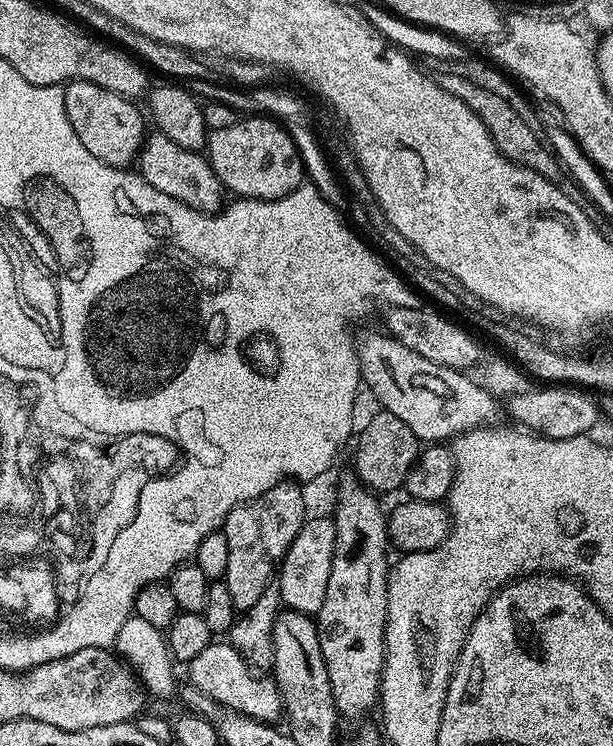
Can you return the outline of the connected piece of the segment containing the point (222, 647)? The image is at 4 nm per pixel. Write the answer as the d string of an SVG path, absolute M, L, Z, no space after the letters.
M213 642L206 646L206 650L202 650L202 654L198 654L198 658L190 661L187 668L190 683L214 702L233 712L240 712L251 720L276 722L276 719L281 719L282 701L275 679L252 669L238 654L238 650L234 650L232 644Z

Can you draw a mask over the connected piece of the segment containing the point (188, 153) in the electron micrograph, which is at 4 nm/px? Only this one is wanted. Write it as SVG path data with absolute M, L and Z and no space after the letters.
M151 133L145 137L144 145L138 157L139 175L156 190L167 194L170 198L180 200L199 212L220 211L226 200L224 183L214 174L207 155L199 151L178 146L178 142L166 137L162 133Z

